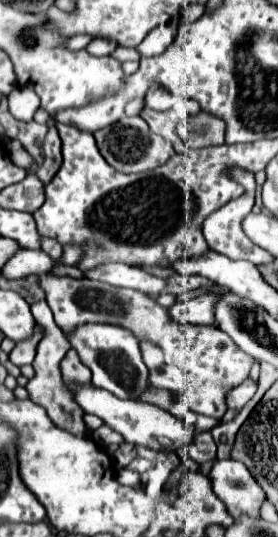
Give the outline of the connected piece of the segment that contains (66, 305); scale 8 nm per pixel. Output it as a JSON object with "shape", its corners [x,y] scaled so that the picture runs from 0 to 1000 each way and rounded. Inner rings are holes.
{"shape":[[[187,507],[144,514],[144,536],[165,544],[165,562],[194,581],[194,596],[230,618],[266,615],[295,600],[388,600],[446,607],[475,615],[489,629],[525,629],[576,644],[604,682],[590,693],[626,696],[626,708],[647,715],[622,730],[626,737],[658,730],[676,741],[676,756],[712,771],[799,782],[813,771],[813,730],[871,715],[899,696],[906,667],[878,659],[791,611],[619,600],[597,574],[568,570],[540,551],[496,540],[417,536],[317,518],[194,514]]]}

